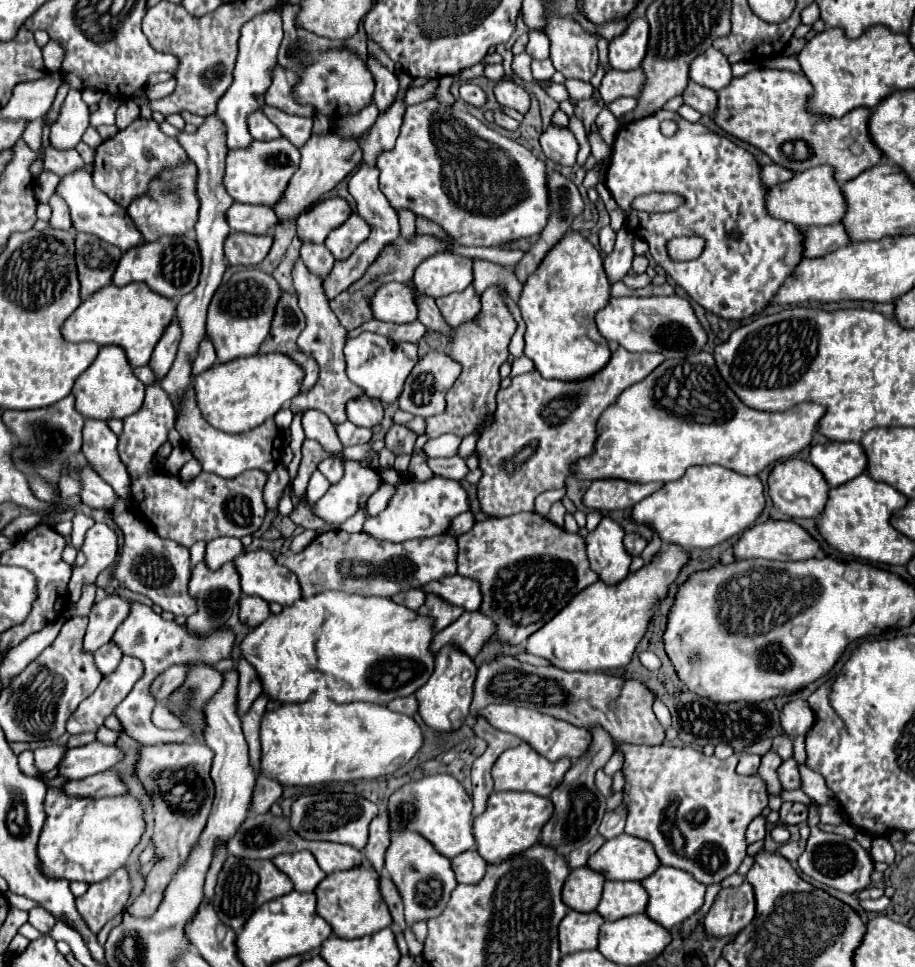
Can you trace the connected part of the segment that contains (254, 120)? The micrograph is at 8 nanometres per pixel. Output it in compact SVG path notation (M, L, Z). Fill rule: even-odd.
M252 112L248 116L248 130L254 140L274 140L282 136L280 130L262 112Z

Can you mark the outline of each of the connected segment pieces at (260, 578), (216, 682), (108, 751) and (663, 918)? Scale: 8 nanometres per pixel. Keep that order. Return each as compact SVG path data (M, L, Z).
M250 550L242 552L240 556L234 558L234 566L242 578L242 592L248 596L260 596L266 602L278 602L282 606L294 604L300 596L300 584L296 580L294 572L288 572L288 568L276 564L274 556L268 554L266 550Z
M188 662L188 674L180 688L172 692L166 708L176 714L186 728L200 736L206 728L204 706L220 690L224 674L204 662Z
M92 742L86 746L66 750L56 768L58 768L58 776L66 780L80 780L112 768L120 758L122 752L116 746Z
M660 866L652 876L648 876L642 882L644 882L644 888L650 896L648 906L646 906L646 914L668 930L678 926L680 922L684 922L688 916L692 916L704 904L706 886L702 882L696 882L684 870L678 870L678 868L672 868L672 866Z

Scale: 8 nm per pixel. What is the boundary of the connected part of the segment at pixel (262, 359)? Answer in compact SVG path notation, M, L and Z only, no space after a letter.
M254 354L236 358L232 362L216 362L212 368L200 372L194 378L196 404L206 422L214 428L230 434L246 432L272 418L284 404L288 404L302 384L302 368L292 364L288 356L280 354Z

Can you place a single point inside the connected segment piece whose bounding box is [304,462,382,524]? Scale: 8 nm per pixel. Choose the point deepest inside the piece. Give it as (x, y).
(343, 499)

